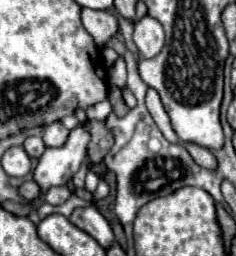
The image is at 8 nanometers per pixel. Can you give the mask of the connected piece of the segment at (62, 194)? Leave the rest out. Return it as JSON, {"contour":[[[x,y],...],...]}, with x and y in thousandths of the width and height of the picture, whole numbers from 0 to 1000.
{"contour":[[[212,730],[212,738],[186,754],[186,785],[212,793],[212,801],[254,801],[254,793],[271,793],[288,770],[297,770],[288,730]]]}

